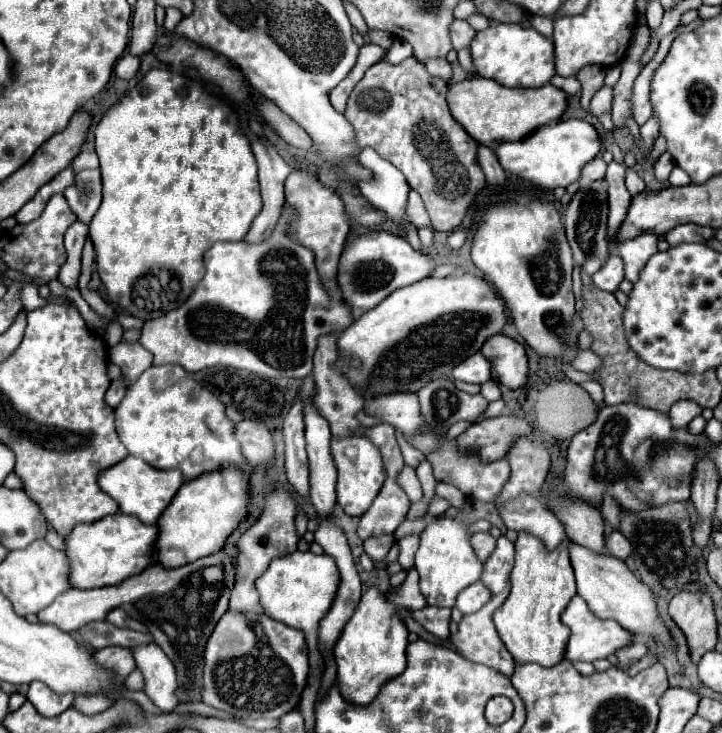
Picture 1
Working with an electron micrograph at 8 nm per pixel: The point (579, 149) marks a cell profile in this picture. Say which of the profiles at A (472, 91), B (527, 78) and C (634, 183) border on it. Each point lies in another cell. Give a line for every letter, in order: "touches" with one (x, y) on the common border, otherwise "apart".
A: touches (528, 134)
B: apart
C: apart

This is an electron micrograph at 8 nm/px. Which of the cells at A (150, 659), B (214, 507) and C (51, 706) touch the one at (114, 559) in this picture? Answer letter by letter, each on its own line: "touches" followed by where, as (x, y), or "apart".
A: apart
B: touches (154, 543)
C: apart

